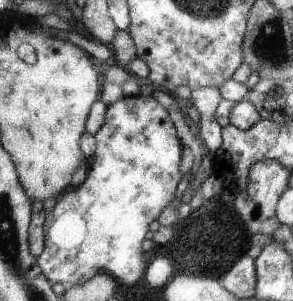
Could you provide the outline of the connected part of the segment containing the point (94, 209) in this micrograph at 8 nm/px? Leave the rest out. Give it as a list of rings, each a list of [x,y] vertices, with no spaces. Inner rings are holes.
[[[150,95],[124,96],[107,106],[104,125],[96,133],[94,161],[82,183],[57,199],[54,209],[45,215],[44,251],[37,257],[42,273],[52,283],[82,285],[100,271],[114,275],[126,285],[136,285],[145,275],[147,261],[142,251],[148,225],[160,217],[162,209],[174,199],[176,185],[182,177],[180,155],[182,145],[172,125],[168,110]]]

